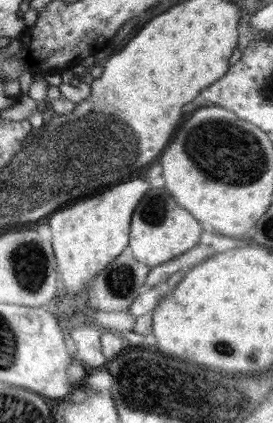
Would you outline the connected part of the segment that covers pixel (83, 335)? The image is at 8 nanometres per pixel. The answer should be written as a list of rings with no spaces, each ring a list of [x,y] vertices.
[[[79,326],[70,330],[72,345],[75,345],[77,351],[77,360],[90,369],[101,368],[107,362],[103,355],[101,342],[99,343],[99,333],[91,326]]]

